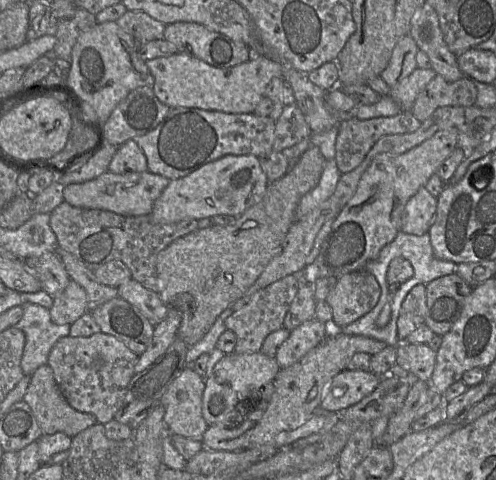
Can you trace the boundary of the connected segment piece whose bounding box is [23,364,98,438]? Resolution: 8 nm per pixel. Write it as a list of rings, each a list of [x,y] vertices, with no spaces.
[[[48,364],[41,365],[32,373],[23,401],[31,408],[44,435],[62,432],[73,438],[98,423],[92,414],[79,412],[67,403],[54,380],[52,369]]]

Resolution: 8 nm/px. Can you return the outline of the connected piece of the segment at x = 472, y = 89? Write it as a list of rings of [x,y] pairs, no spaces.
[[[436,74],[419,93],[410,112],[423,122],[440,107],[470,107],[475,105],[476,99],[477,90],[471,78],[464,76],[449,82]]]

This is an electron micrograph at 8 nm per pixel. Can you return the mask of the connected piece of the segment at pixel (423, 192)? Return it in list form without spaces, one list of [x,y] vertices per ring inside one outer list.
[[[425,187],[419,188],[405,205],[400,231],[421,236],[428,233],[434,222],[437,210],[437,197]]]

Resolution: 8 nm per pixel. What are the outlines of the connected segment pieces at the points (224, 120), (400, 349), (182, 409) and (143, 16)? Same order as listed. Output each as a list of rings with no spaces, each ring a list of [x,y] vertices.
[[[170,108],[155,129],[133,140],[146,156],[148,171],[173,180],[226,155],[263,157],[273,151],[274,133],[275,121],[270,116],[199,108]]]
[[[400,343],[395,347],[396,365],[413,373],[421,381],[430,381],[436,363],[436,352],[426,344]]]
[[[190,367],[173,380],[160,399],[167,433],[201,439],[208,428],[202,415],[204,389],[205,379]]]
[[[127,10],[116,23],[121,29],[133,36],[138,43],[162,39],[166,27],[166,24],[143,11]]]

